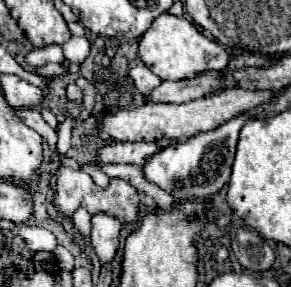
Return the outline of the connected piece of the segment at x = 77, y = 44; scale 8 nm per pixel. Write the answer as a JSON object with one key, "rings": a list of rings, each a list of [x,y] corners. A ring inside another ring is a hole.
{"rings":[[[73,36],[63,44],[63,52],[65,52],[65,58],[69,64],[81,64],[87,58],[89,50],[91,50],[91,44],[85,36],[83,38]]]}

